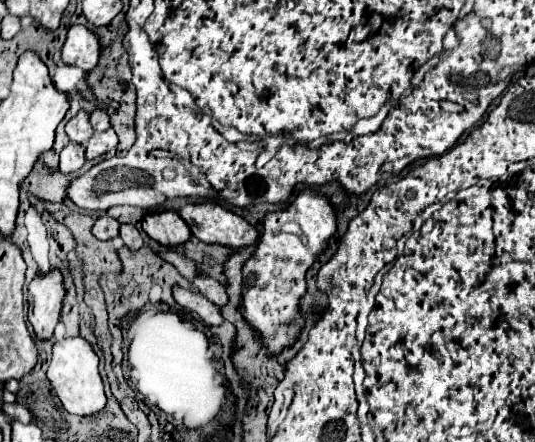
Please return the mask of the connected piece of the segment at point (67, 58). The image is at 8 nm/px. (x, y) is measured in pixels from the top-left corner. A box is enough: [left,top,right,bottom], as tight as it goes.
[62,25,98,71]

